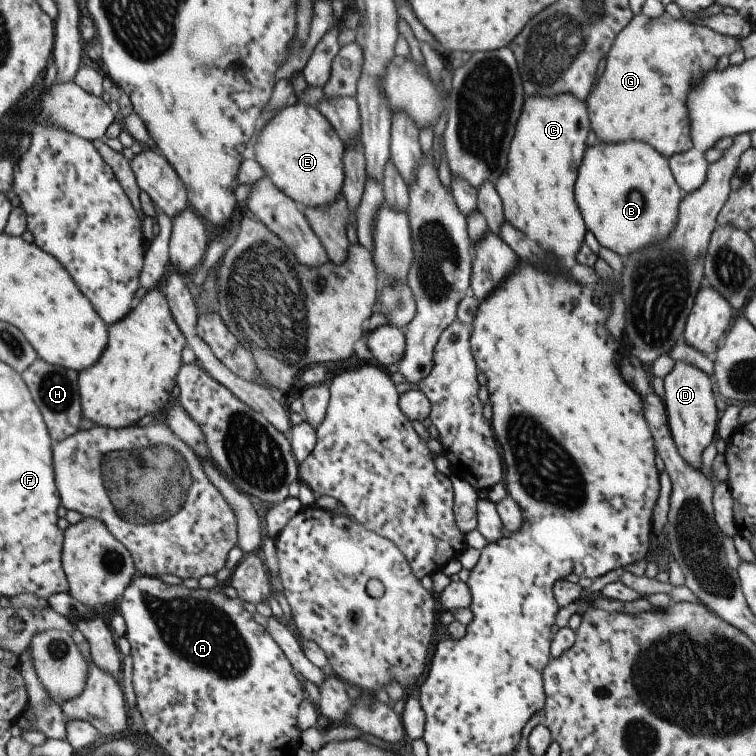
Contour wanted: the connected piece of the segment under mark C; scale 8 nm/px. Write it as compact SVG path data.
M573 96L527 98L506 153L505 170L494 184L505 222L564 264L572 263L586 232L573 186L589 134L587 118L583 102Z

